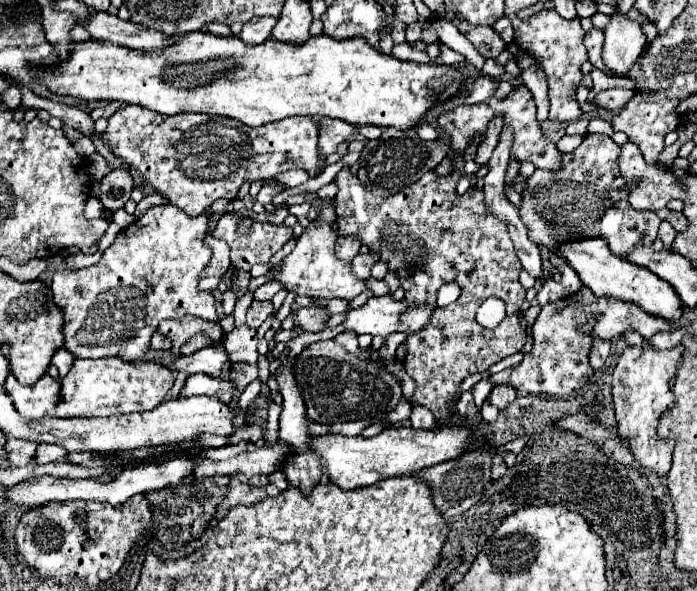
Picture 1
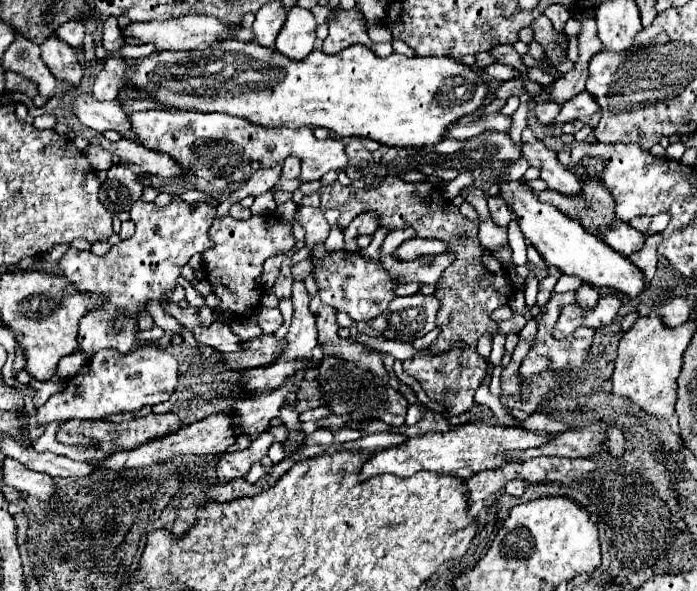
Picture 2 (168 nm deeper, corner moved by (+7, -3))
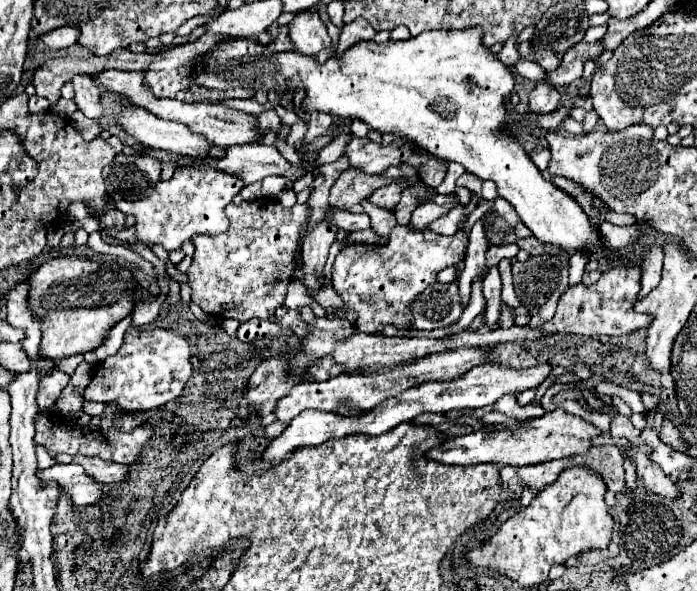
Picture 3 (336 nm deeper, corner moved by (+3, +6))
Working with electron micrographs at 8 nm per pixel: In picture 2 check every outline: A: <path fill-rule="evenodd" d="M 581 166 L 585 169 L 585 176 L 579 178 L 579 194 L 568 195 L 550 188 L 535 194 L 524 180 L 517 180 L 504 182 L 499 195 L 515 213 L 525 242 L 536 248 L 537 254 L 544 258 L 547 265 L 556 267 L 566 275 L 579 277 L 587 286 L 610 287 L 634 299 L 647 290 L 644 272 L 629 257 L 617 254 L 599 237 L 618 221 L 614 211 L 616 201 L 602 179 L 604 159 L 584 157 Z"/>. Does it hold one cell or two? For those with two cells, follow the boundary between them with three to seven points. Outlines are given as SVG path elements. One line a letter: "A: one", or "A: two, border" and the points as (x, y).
A: two, border (537, 194), (540, 201), (550, 203), (591, 232), (598, 234)

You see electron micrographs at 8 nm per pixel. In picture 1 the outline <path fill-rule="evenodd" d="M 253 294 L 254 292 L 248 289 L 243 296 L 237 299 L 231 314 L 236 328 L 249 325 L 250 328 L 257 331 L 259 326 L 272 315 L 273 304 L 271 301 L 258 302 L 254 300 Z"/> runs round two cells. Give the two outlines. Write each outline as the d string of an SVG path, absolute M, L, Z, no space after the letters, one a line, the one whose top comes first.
M248 289L243 296L237 299L231 314L234 318L236 328L240 328L242 325L245 326L247 324L247 310L249 310L249 306L251 306L250 304L254 300L253 294L254 292Z
M253 300L250 305L249 310L247 310L246 325L257 331L259 326L272 315L273 304L271 304L271 301L258 302L257 300Z

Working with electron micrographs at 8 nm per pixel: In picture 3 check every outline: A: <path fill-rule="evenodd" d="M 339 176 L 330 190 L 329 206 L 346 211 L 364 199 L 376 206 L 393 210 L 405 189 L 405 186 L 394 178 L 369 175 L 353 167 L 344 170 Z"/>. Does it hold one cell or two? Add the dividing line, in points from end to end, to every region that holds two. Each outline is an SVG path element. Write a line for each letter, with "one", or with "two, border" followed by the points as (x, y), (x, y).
A: two, border (396, 180), (387, 185), (380, 186), (366, 198)

